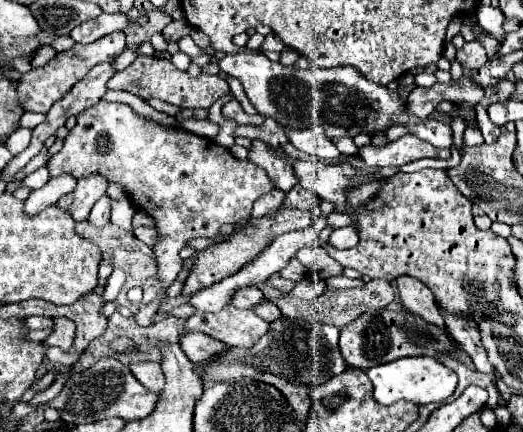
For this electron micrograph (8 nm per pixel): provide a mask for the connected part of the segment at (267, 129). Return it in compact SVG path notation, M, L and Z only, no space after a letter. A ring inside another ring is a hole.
M266 118L262 126L238 126L234 130L234 138L238 136L244 136L244 138L250 138L250 140L262 140L274 148L284 148L288 144L288 136L284 134L282 126L272 120L272 118Z

